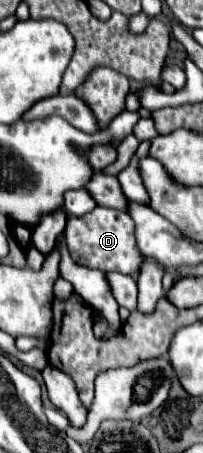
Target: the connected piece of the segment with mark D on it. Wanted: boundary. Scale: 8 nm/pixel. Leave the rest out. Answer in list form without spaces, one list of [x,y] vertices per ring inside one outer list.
[[[97,206],[85,216],[71,218],[65,228],[65,240],[73,260],[77,260],[77,264],[85,264],[87,268],[97,268],[103,272],[121,272],[129,276],[137,274],[141,268],[141,254],[133,234],[133,220],[121,210]]]

